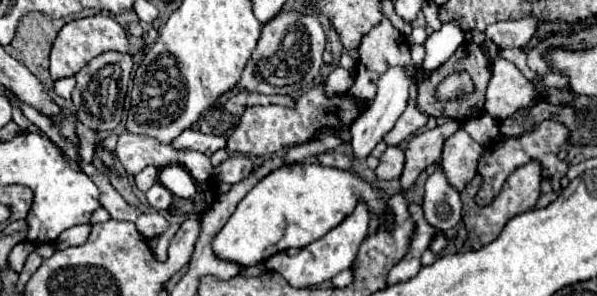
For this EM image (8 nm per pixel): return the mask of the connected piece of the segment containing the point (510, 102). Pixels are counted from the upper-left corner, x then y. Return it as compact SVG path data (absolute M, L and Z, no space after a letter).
M496 57L492 63L492 79L486 89L486 113L496 121L512 117L518 109L526 109L536 101L530 81L506 59Z

